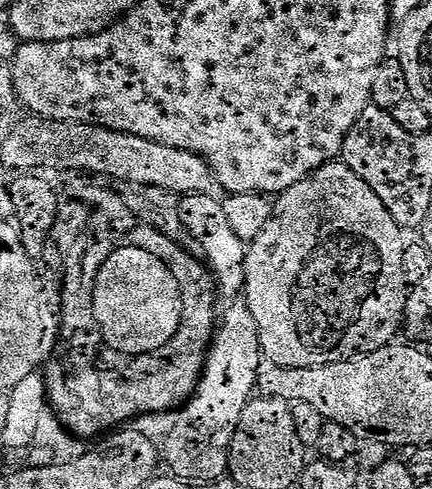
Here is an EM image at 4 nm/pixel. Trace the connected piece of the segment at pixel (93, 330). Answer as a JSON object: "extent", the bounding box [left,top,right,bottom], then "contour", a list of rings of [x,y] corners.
{"extent":[45,310,209,439],"contour":[[[90,310],[79,311],[78,327],[81,331],[71,332],[61,325],[59,340],[45,366],[47,399],[50,407],[64,429],[77,438],[92,439],[91,437],[99,437],[103,433],[99,437],[102,438],[143,414],[176,410],[191,400],[195,388],[199,386],[203,366],[207,364],[209,346],[199,345],[199,337],[203,337],[203,333],[195,333],[195,329],[187,325],[187,317],[181,317],[177,335],[173,335],[173,339],[169,339],[165,347],[136,357],[131,357],[128,353],[118,353],[116,349],[107,345],[103,340],[103,333],[99,330],[95,314]]]}

